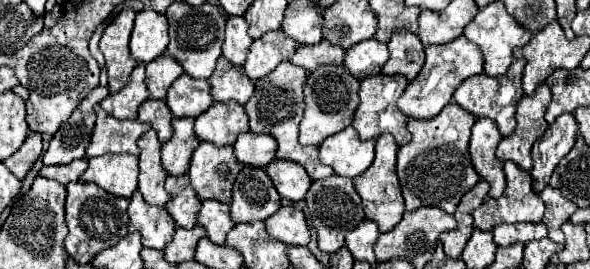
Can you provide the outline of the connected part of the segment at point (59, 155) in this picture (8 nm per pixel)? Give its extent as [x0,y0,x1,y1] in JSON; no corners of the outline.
[44,86,108,164]

